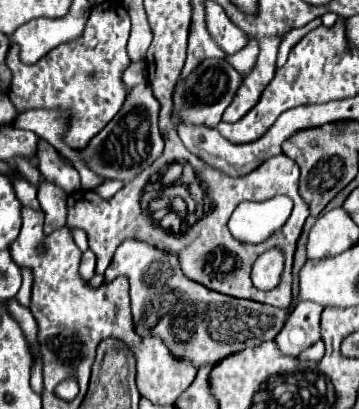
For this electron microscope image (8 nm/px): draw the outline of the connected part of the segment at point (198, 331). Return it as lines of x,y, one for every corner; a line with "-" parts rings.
129,238
119,244
105,270
105,282
117,276
129,278
135,330
141,336
161,336
173,354
191,362
207,364
241,348
259,346
263,340
273,340
285,324
287,310
209,290
181,272
175,254
163,252
143,240

